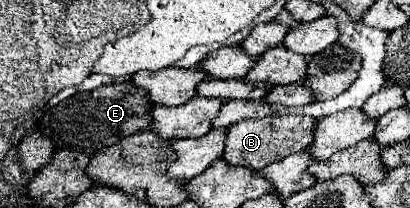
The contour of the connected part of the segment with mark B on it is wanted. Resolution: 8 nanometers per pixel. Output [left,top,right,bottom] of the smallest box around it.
[223,119,313,171]

